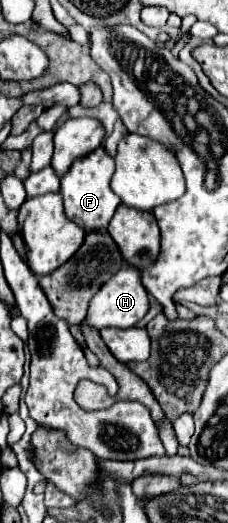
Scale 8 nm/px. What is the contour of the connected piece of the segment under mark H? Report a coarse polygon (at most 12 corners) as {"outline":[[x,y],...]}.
{"outline":[[123,267],[91,299],[97,331],[135,327],[149,311],[139,271]]}

